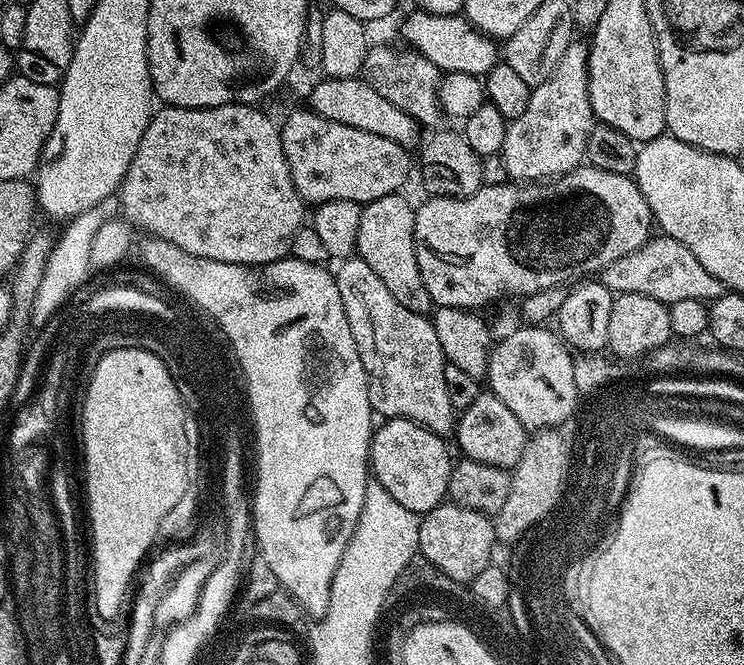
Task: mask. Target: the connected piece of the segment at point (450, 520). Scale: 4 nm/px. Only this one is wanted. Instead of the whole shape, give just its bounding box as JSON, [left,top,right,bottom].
[418,502,494,584]

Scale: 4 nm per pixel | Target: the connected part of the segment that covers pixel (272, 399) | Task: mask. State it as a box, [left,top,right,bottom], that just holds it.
[140,238,374,608]

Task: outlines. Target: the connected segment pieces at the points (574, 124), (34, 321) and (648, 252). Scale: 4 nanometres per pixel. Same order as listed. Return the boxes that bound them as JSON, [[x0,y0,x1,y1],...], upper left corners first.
[[502,38,594,182],[30,195,120,329],[602,234,724,304]]

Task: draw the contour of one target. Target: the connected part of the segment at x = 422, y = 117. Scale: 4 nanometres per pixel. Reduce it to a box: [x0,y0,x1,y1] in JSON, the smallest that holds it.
[362,47,442,126]

